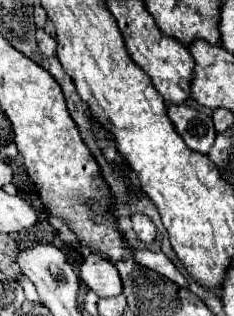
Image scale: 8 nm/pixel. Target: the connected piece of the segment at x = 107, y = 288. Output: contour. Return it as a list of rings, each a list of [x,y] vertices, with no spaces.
[[[90,254],[84,260],[84,264],[80,268],[80,278],[100,298],[118,296],[122,292],[122,282],[120,282],[118,270],[106,258],[102,258],[98,254]]]

